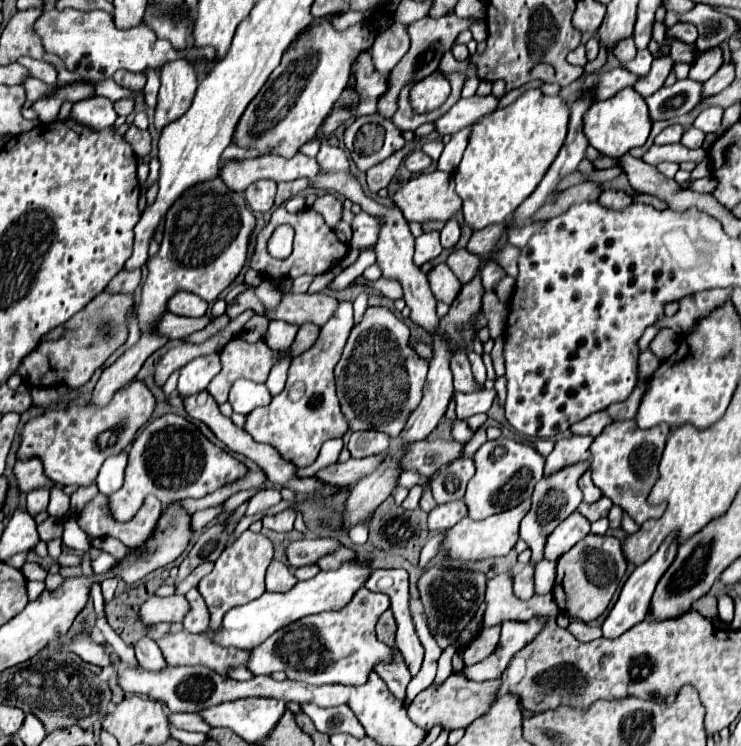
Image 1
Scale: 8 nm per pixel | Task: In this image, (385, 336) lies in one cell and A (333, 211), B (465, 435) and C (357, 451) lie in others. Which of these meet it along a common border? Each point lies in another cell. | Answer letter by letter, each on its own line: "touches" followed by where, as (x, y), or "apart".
A: apart
B: apart
C: touches (374, 430)

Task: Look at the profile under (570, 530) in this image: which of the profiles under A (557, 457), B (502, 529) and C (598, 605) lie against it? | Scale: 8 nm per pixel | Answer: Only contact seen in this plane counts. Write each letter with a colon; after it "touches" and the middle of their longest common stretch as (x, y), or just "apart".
A: apart
B: apart
C: touches (571, 546)

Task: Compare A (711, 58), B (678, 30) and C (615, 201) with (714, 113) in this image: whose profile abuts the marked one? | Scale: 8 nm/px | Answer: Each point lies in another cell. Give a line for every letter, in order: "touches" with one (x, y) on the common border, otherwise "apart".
A: apart
B: apart
C: apart

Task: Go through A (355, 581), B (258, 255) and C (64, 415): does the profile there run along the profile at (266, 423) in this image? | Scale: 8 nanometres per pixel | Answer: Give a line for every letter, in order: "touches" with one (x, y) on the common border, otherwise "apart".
A: apart
B: apart
C: apart

